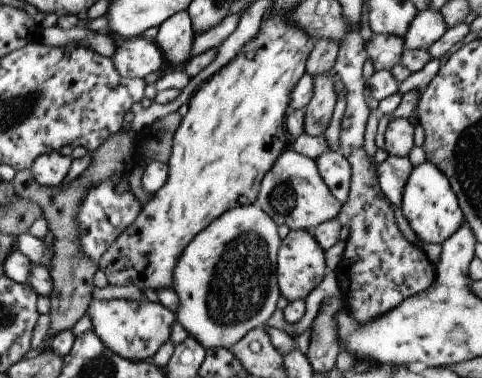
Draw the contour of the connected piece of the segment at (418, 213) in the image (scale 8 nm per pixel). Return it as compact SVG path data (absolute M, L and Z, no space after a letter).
M427 160L411 169L403 187L400 210L420 243L441 244L465 222L447 177Z

